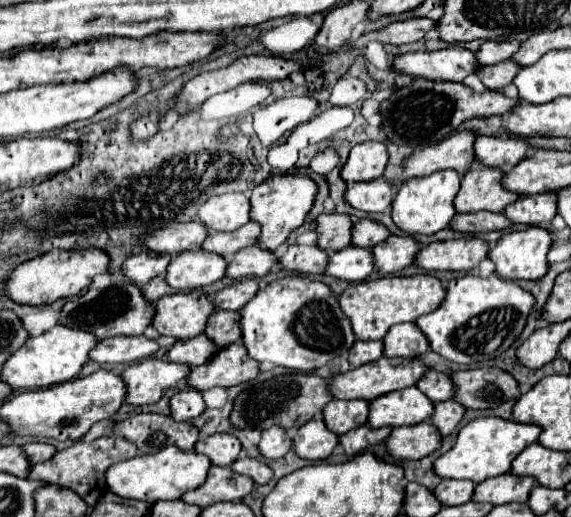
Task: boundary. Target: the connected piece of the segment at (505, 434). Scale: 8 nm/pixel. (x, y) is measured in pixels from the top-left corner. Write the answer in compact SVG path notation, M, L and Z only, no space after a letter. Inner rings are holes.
M478 417L460 429L454 447L436 459L434 471L440 477L470 479L474 483L508 473L510 465L518 457L518 453L522 449L526 449L528 445L536 443L540 433L542 433L542 429L538 425L518 423L518 421L500 419L500 417Z

